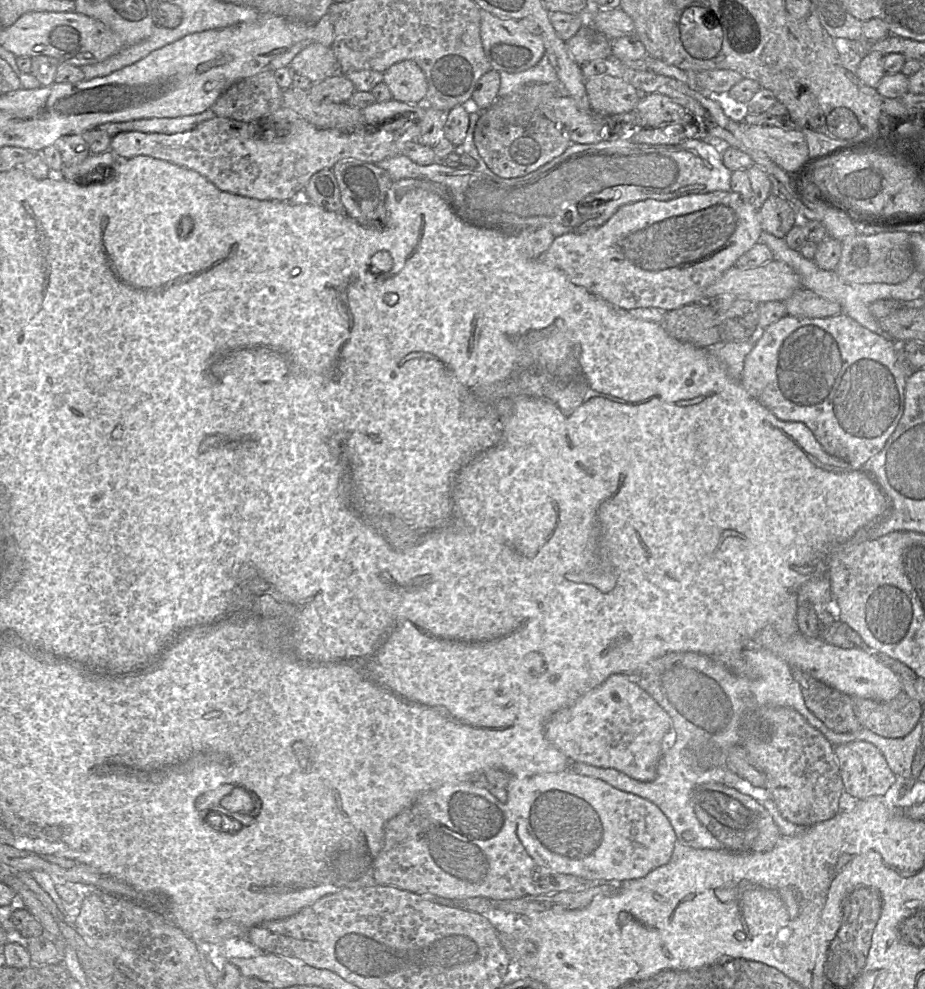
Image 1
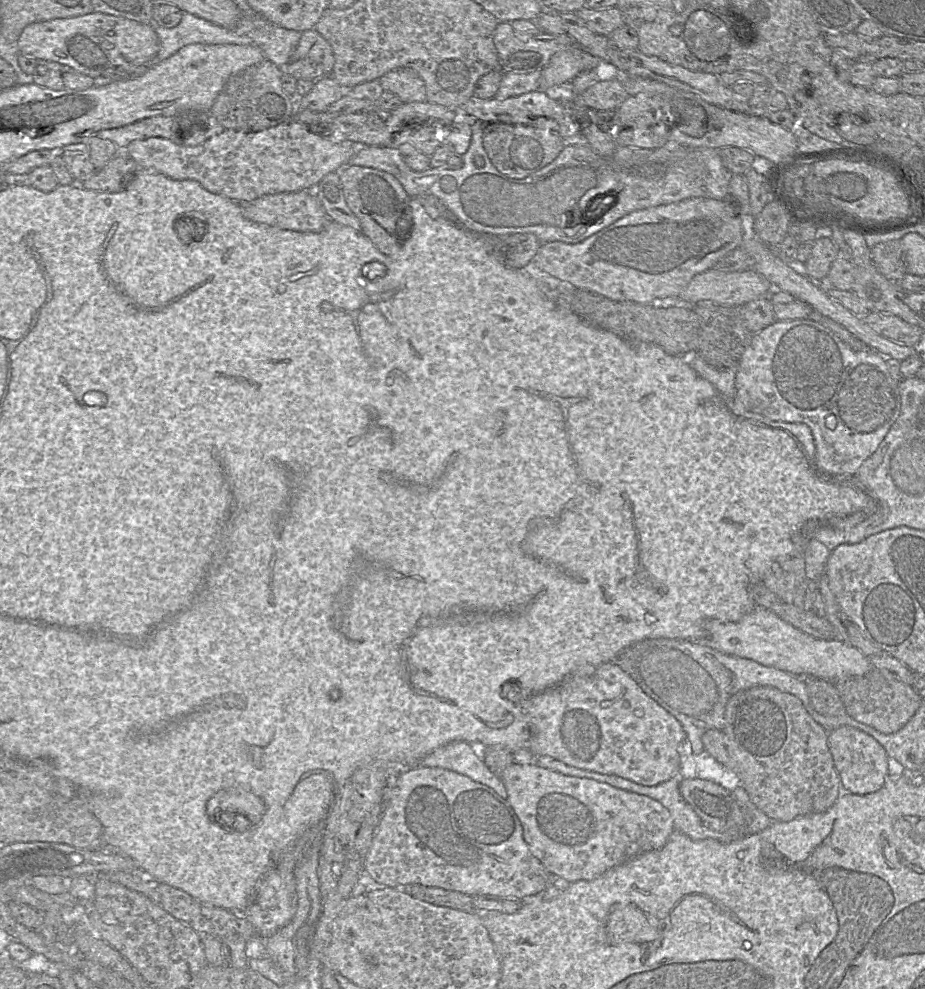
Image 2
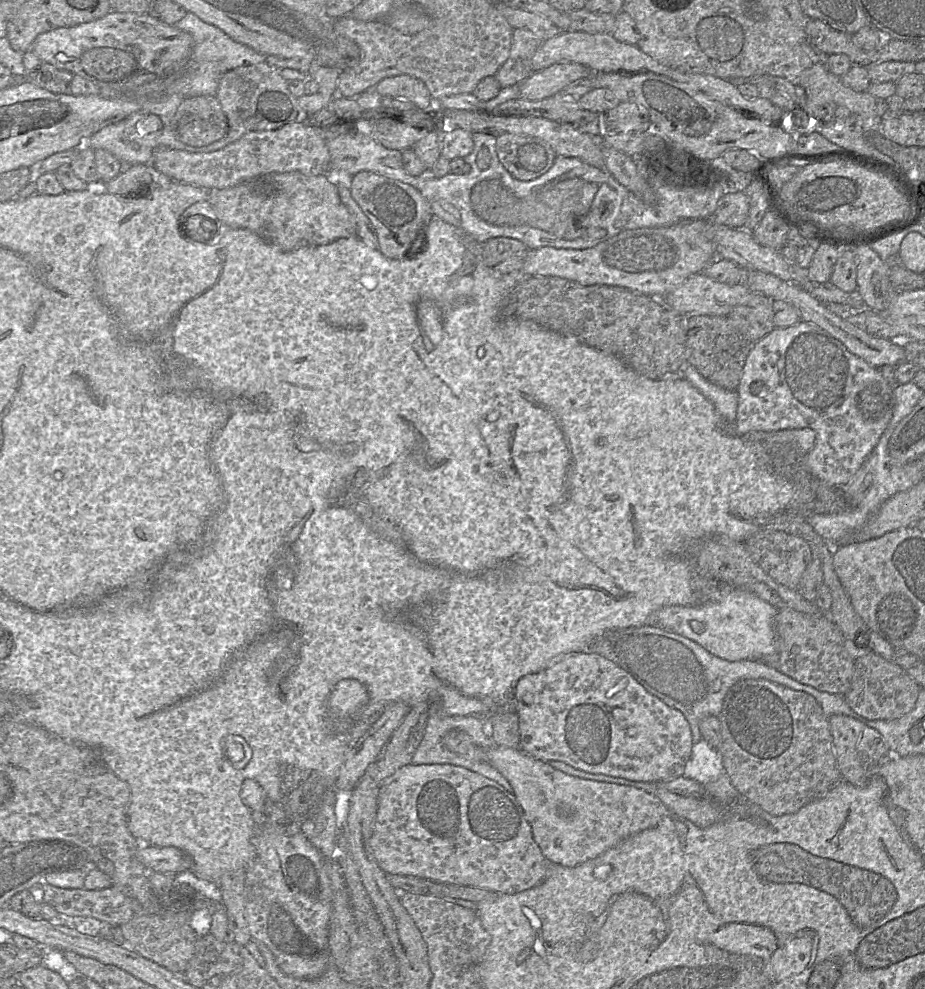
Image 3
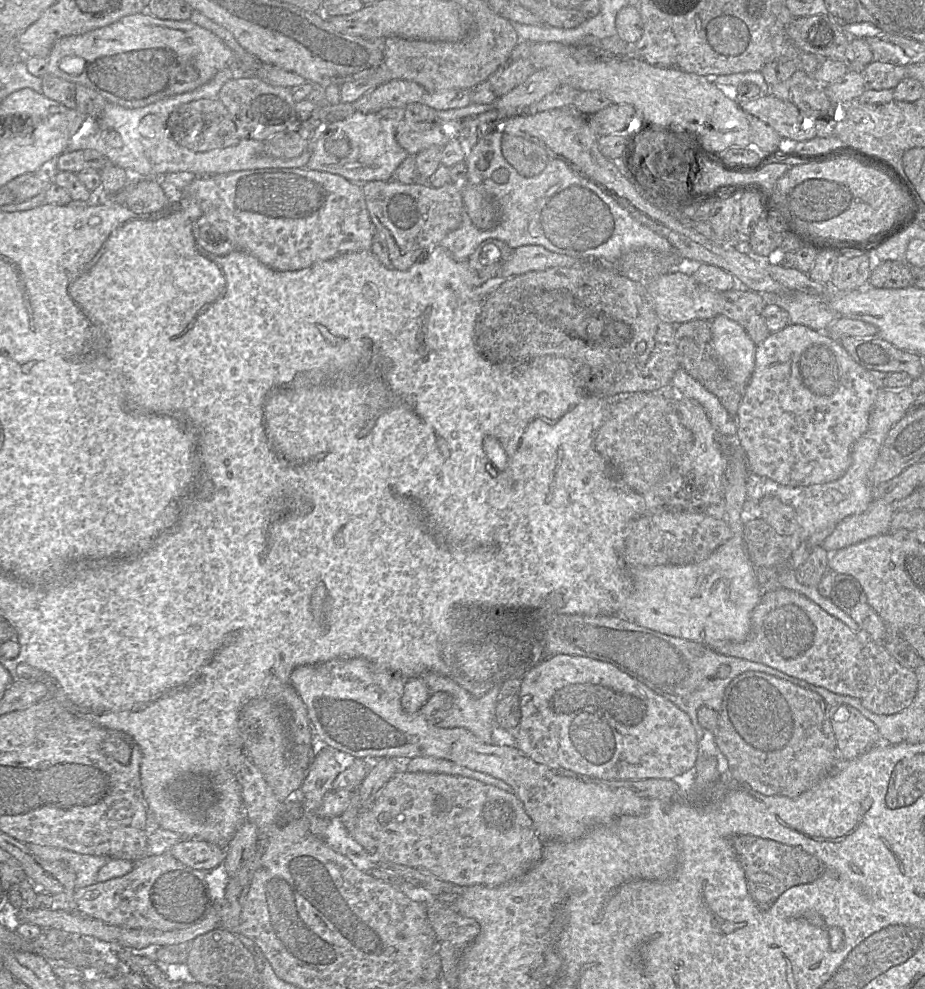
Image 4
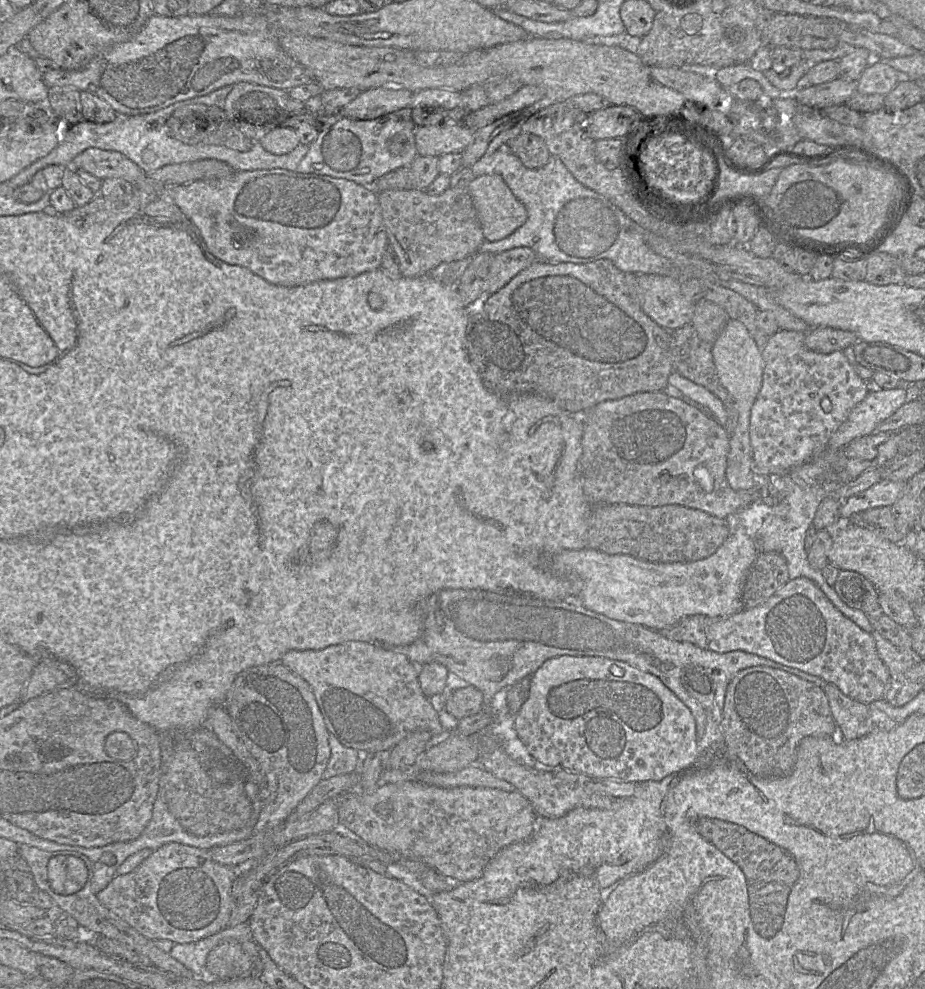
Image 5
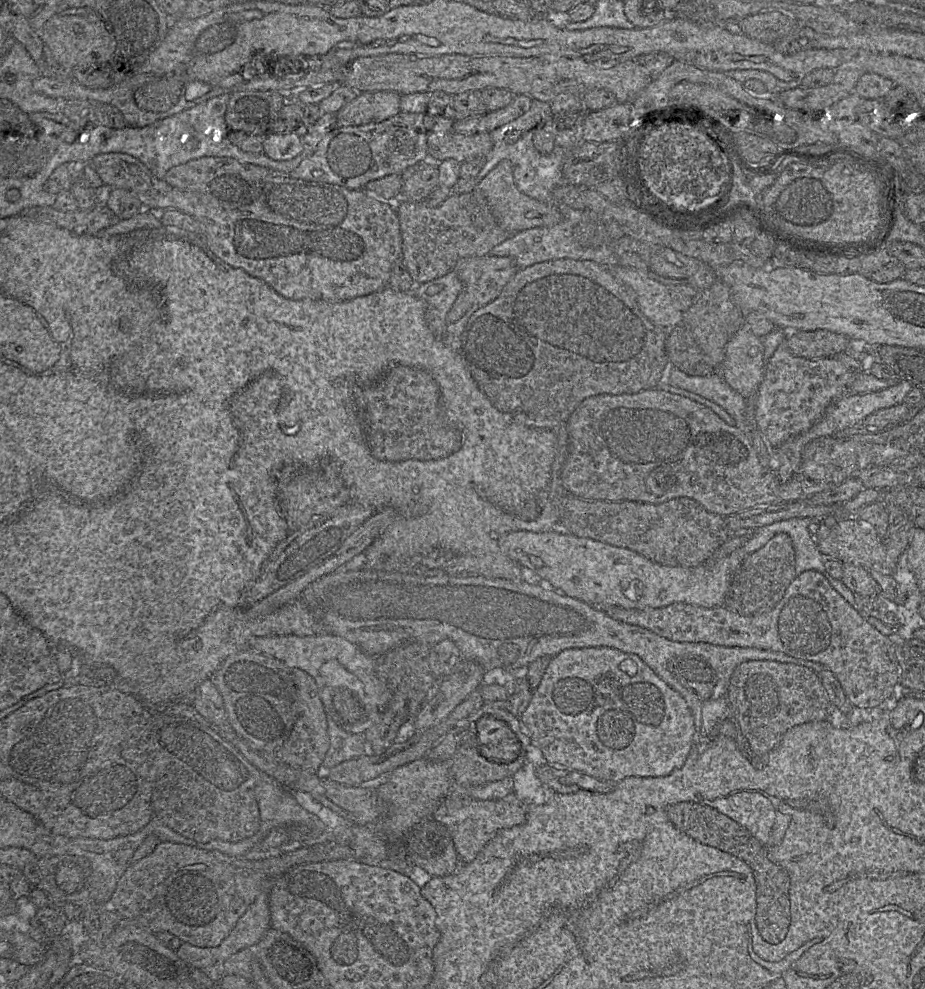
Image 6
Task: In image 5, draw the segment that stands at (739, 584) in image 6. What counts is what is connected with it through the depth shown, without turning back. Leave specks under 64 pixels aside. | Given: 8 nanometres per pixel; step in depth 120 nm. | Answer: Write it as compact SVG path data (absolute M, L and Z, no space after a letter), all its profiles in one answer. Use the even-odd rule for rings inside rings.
M759 552L743 588L744 609L762 604L789 580L787 562L782 554Z

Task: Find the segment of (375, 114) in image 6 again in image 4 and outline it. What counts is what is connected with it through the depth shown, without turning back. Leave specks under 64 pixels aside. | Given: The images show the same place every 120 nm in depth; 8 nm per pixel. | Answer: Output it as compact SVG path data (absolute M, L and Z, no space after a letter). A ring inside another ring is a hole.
M397 79L384 83L367 92L352 103L355 111L377 112L385 108L402 107L411 103L421 103L425 90L410 80Z

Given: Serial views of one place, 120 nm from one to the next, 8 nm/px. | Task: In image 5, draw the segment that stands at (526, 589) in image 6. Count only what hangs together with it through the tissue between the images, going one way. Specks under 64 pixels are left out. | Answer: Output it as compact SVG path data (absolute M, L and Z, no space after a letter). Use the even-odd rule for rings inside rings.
M445 589L445 590L440 590L428 596L427 598L425 598L419 604L419 608L421 609L421 616L423 618L423 631L420 637L414 642L412 642L411 644L391 647L390 649L392 649L396 653L403 654L410 661L412 661L414 664L416 664L419 667L422 667L423 665L432 663L432 662L436 662L436 663L440 663L444 665L448 669L449 673L456 675L460 679L464 680L467 684L477 688L478 690L482 692L483 703L484 703L484 706L486 707L486 709L484 709L483 711L490 711L490 703L492 702L492 699L496 693L498 693L504 688L509 688L515 685L516 683L518 683L521 679L525 677L531 677L533 673L535 673L547 660L551 658L555 658L555 657L563 656L563 655L603 657L603 658L608 658L611 660L626 662L629 665L643 672L650 673L656 676L657 678L659 678L662 681L662 683L668 689L670 689L677 696L677 698L691 711L692 716L694 717L694 720L695 720L696 737L697 737L697 742L698 742L698 740L702 738L705 732L706 712L704 708L697 702L697 700L686 691L686 689L684 688L682 684L681 674L682 674L682 668L684 665L694 663L694 664L704 667L710 672L713 683L714 683L714 687L715 687L714 704L720 710L722 710L723 705L724 705L727 685L731 681L731 679L736 675L736 673L739 672L740 670L753 667L753 666L767 666L767 667L779 669L782 671L784 671L785 667L792 668L789 666L779 664L771 659L764 658L756 654L752 654L752 653L741 651L741 650L734 650L734 651L726 652L726 653L717 653L711 650L700 648L689 642L679 642L679 641L671 640L671 639L666 638L665 636L663 636L661 633L659 633L656 630L644 627L642 625L637 625L637 624L628 623L624 621L618 621L615 619L608 618L603 614L596 613L584 607L582 603L576 599L564 599L564 600L559 600L559 601L550 601L550 600L542 600L542 599L538 599L538 598L534 598L534 597L526 596L526 595L515 595L511 593L498 593L498 592L484 591L484 590L479 590L479 589L472 589L472 590L470 589Z

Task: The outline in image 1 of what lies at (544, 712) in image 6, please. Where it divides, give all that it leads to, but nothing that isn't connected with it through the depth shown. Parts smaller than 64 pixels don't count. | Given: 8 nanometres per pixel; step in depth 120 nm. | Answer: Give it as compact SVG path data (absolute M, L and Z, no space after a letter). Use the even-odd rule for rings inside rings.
M617 673L610 675L570 706L555 712L545 723L544 733L548 742L571 763L581 762L600 768L612 768L635 780L650 782L656 777L658 762L663 755L663 739L671 728L671 717L633 677Z

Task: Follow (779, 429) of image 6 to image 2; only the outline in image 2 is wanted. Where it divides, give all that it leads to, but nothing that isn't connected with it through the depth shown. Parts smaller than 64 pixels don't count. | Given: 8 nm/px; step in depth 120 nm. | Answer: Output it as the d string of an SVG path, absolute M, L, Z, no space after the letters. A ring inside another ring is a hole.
M815 319L775 321L760 332L753 334L752 340L742 354L738 365L735 400L737 400L747 411L763 416L772 421L807 424L812 431L816 445L815 464L817 469L824 474L838 476L856 475L863 462L877 450L890 427L897 420L901 410L899 382L891 376L886 363L886 358L876 351L853 350L833 331L823 326Z

